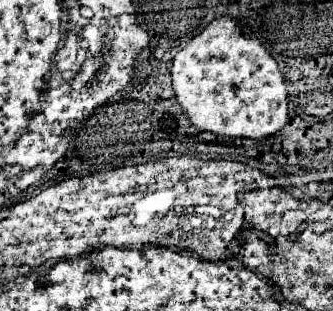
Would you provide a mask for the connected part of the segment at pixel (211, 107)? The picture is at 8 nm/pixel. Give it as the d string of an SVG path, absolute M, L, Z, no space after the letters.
M217 17L199 35L195 35L175 55L171 77L179 105L189 115L191 125L201 131L211 131L215 135L227 137L259 139L277 133L289 120L288 91L277 61L267 53L267 49L253 35L253 31L243 31L239 21L233 17Z

